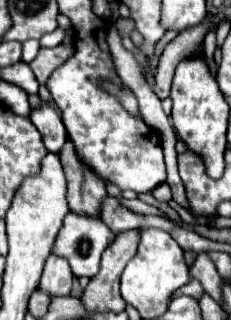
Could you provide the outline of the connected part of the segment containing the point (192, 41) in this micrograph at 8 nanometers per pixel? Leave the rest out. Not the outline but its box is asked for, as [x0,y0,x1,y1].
[154,22,208,98]

